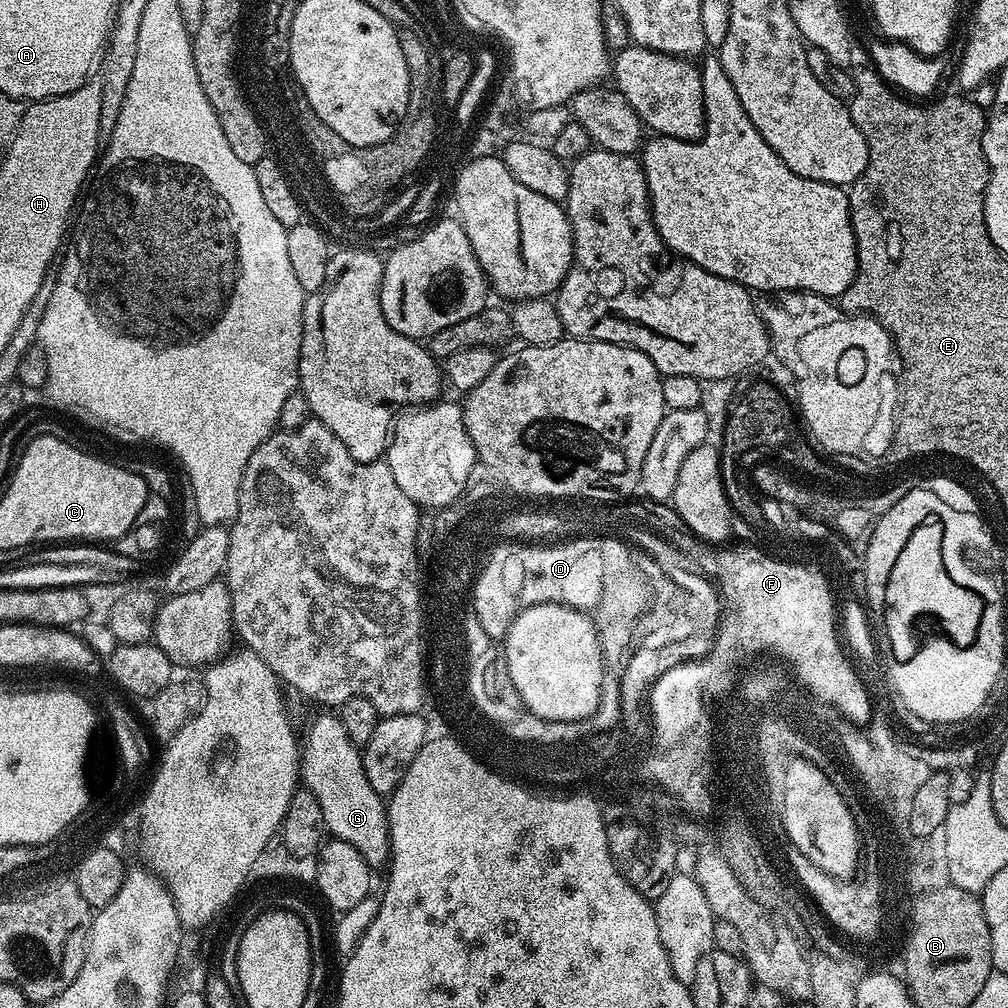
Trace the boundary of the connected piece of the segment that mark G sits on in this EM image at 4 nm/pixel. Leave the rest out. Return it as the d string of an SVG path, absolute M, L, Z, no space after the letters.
M339 715L313 718L306 740L300 744L300 780L303 787L318 798L325 829L335 839L350 842L373 870L383 869L390 860L388 810L374 786L370 786L361 749L346 738Z

